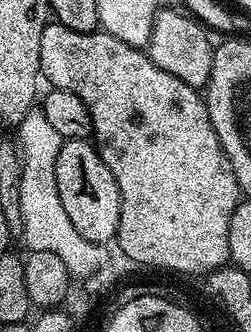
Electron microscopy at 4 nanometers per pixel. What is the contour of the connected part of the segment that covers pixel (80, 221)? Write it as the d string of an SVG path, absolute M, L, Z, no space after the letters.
M65 139L60 148L60 156L56 156L56 192L60 192L60 204L64 204L64 212L68 215L68 220L72 220L72 225L76 227L76 232L84 236L84 240L89 242L101 242L110 244L115 241L118 225L120 224L120 188L116 184L116 176L104 164L104 160L98 154L97 145L90 140Z

